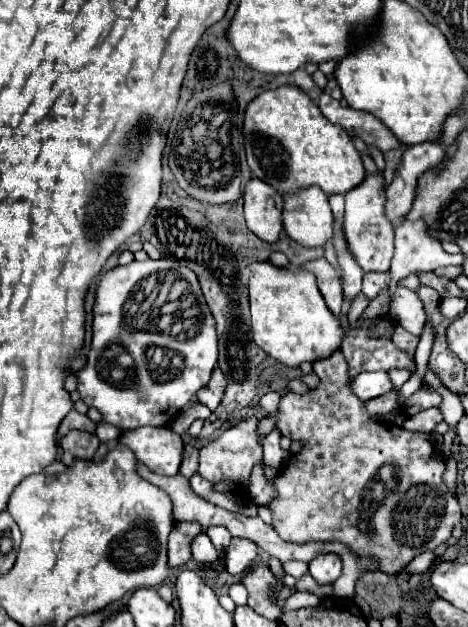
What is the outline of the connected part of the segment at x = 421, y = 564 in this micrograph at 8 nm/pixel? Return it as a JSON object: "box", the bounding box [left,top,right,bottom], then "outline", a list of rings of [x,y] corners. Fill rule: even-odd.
{"box":[407,550,437,574],"outline":[[[431,550],[419,554],[419,556],[417,556],[415,560],[411,560],[411,564],[407,566],[409,574],[419,574],[419,572],[429,570],[429,566],[431,566],[431,562],[433,562],[435,558],[437,558],[437,556],[435,556],[435,552],[431,552]]]}

